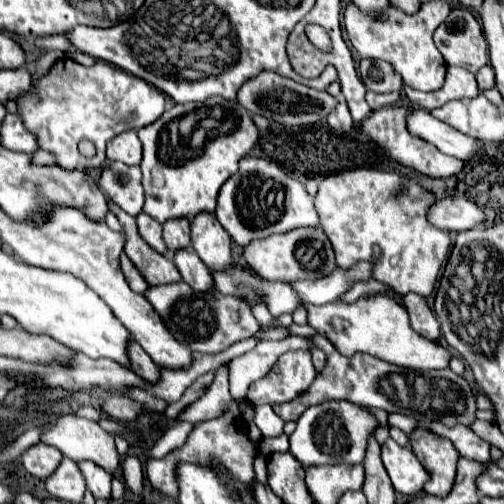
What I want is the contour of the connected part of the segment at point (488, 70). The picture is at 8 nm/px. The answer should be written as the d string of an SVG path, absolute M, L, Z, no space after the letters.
M485 64L479 72L477 72L477 84L479 84L479 90L485 92L489 88L495 86L495 74L493 74L493 68L489 64Z

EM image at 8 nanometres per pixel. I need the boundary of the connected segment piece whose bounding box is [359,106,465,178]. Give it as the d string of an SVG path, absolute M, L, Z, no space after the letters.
M387 106L387 108L375 110L359 124L359 132L369 136L369 140L379 150L383 150L391 160L395 160L397 164L403 164L407 168L413 168L419 174L425 174L431 178L451 178L451 176L459 174L465 168L465 164L461 160L435 150L435 146L431 146L429 142L423 142L421 138L415 138L413 134L407 134L407 114L411 114L411 108L407 108L407 106Z

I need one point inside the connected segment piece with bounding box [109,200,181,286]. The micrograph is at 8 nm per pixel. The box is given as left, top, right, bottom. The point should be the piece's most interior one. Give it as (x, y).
(157, 269)

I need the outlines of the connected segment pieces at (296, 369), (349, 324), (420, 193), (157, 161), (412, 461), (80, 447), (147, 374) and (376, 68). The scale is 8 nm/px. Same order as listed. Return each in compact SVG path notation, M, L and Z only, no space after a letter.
M287 352L261 380L251 384L249 402L255 406L289 402L307 390L315 376L309 352Z
M277 284L265 296L265 304L273 316L293 314L297 306L303 306L307 310L309 326L315 328L325 338L329 338L331 344L345 356L353 356L361 352L361 354L371 354L379 360L391 362L395 366L415 368L415 370L447 368L449 360L453 358L453 352L449 348L417 334L409 322L409 314L405 306L387 294L371 294L355 302L339 300L325 306L307 306L287 284Z
M359 168L323 178L315 196L315 208L321 226L333 244L339 268L353 266L359 260L369 260L373 246L377 244L383 250L383 266L373 270L373 278L387 282L397 294L415 292L429 296L451 246L449 236L431 226L425 218L433 200L431 192L393 172Z
M211 96L203 102L175 104L171 110L163 112L161 118L157 118L153 124L143 126L139 130L139 140L143 144L143 212L163 224L169 218L191 218L203 210L215 210L219 188L231 174L237 172L239 160L245 158L259 142L259 128L251 120L251 114L243 110L237 100L223 100L219 96Z
M387 438L387 442L381 446L381 456L385 470L399 494L415 496L423 492L423 484L429 480L429 474L409 448L403 448L393 438Z
M61 414L53 422L53 428L41 436L41 442L55 446L63 456L67 456L67 458L71 458L75 462L91 460L97 466L103 466L103 470L107 470L111 476L117 476L117 472L121 468L121 460L119 460L119 452L115 448L113 436L109 432L105 432L97 422L77 418L75 414Z
M131 340L131 346L127 348L127 356L131 358L131 370L135 370L135 374L149 382L155 382L159 378L159 368L135 340Z
M363 58L361 66L359 66L359 74L361 74L365 88L379 92L379 94L395 92L395 90L401 90L401 86L403 86L401 76L393 70L391 64L383 62L383 60Z

